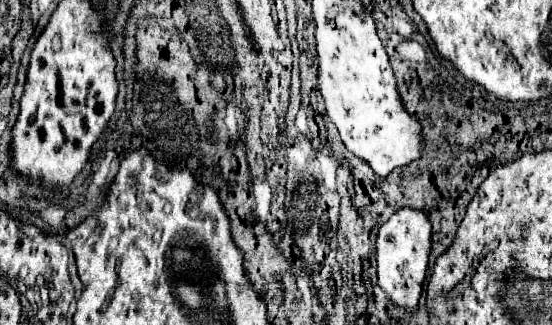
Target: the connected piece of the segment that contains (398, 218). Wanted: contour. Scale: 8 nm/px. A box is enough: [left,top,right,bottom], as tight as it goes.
[376,208,430,308]

